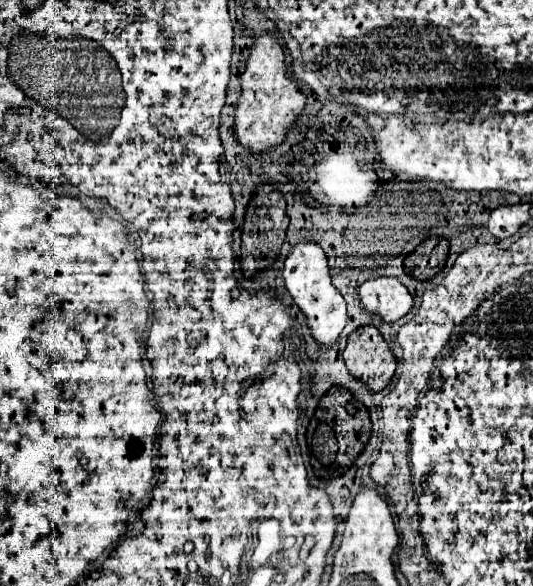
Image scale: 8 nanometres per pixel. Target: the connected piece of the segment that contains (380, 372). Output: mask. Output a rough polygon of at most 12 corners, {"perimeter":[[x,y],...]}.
{"perimeter":[[374,325],[344,349],[350,375],[382,391],[396,359]]}

